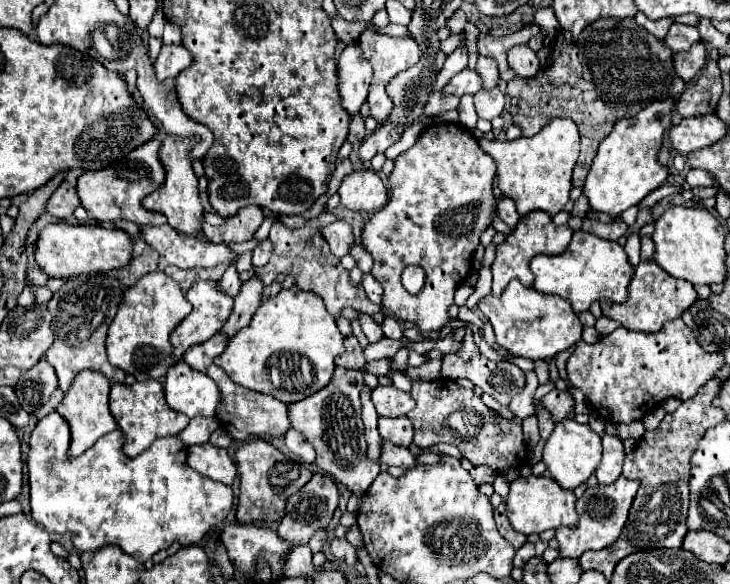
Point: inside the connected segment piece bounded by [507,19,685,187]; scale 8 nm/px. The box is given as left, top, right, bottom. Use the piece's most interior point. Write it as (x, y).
(615, 68)

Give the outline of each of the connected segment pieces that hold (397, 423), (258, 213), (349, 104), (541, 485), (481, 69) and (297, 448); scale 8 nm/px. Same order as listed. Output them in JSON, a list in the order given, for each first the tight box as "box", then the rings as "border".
[{"box":[379,417,413,447],"border":[[[379,417],[379,433],[381,433],[381,439],[409,447],[413,437],[413,427],[407,417],[397,417],[397,419]]]},{"box":[205,207,265,243],"border":[[[243,207],[237,215],[227,217],[223,225],[205,225],[205,235],[213,243],[243,243],[253,237],[263,219],[265,215],[259,207]]]},{"box":[339,43,371,117],"border":[[[353,43],[347,45],[339,57],[339,91],[341,91],[341,105],[345,111],[355,117],[361,105],[367,101],[367,89],[371,83],[371,67],[361,57],[361,49]]]},{"box":[505,477,577,533],"border":[[[519,477],[509,485],[509,495],[505,499],[507,515],[511,525],[523,533],[541,533],[545,529],[557,529],[559,525],[573,525],[577,523],[577,511],[575,511],[575,493],[561,489],[561,485],[551,477]]]},{"box":[475,55,499,91],"border":[[[479,55],[475,71],[477,71],[477,75],[479,75],[481,81],[483,81],[483,91],[491,91],[493,87],[497,87],[497,83],[499,83],[499,73],[497,73],[497,61],[495,61],[495,59]]]},{"box":[285,429,315,465],"border":[[[289,429],[289,431],[285,433],[285,445],[287,445],[287,449],[289,449],[297,459],[301,459],[303,463],[307,463],[307,465],[313,465],[313,463],[315,463],[315,451],[313,451],[313,447],[303,439],[303,435],[301,435],[299,431]]]}]

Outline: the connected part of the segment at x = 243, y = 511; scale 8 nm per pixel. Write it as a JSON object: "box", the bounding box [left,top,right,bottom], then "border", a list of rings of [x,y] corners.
{"box":[235,439,313,523],"border":[[[255,439],[243,443],[235,451],[235,463],[239,469],[239,503],[237,503],[237,521],[253,523],[253,521],[279,521],[285,515],[285,501],[291,493],[297,493],[313,473],[297,465],[293,459],[285,457],[271,443],[263,439]]]}

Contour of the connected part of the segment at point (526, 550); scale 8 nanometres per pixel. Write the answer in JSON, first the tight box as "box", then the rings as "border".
{"box":[513,543,535,567],"border":[[[525,543],[521,549],[517,549],[517,553],[515,553],[515,559],[513,559],[513,565],[515,567],[523,567],[531,557],[535,555],[535,547],[533,547],[533,543]]]}

